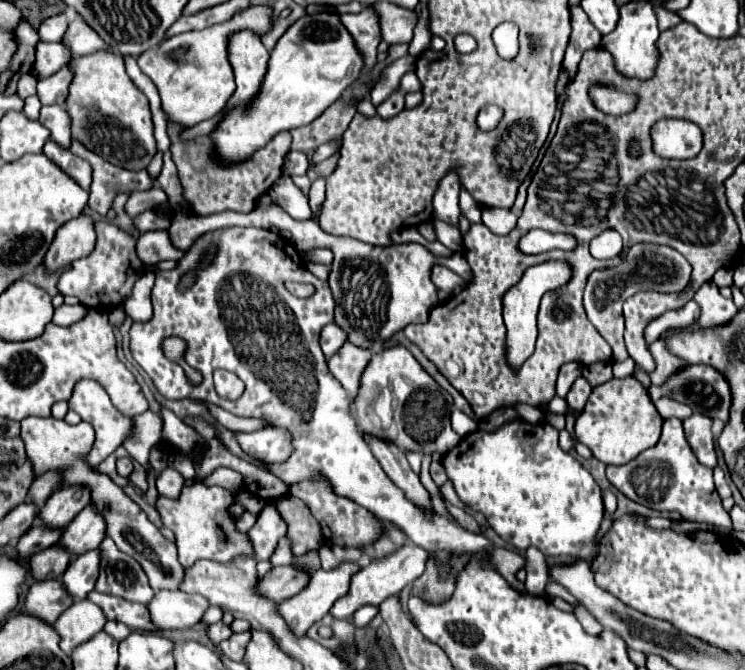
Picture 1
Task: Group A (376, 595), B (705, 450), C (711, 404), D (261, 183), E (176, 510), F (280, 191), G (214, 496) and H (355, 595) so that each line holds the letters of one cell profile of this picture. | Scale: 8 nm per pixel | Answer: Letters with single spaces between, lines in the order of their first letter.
A H
B
C
D
E G
F

